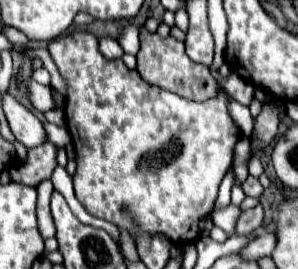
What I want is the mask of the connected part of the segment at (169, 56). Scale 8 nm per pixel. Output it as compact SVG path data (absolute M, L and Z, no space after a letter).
M144 26L140 28L140 52L136 54L136 70L142 76L142 80L146 80L148 84L154 84L158 88L170 90L186 100L196 100L196 102L204 102L208 98L214 98L218 94L218 84L212 78L208 68L202 68L200 64L192 62L188 58L188 54L184 52L184 42L178 42L174 36L168 38L160 38L156 32L148 32Z

